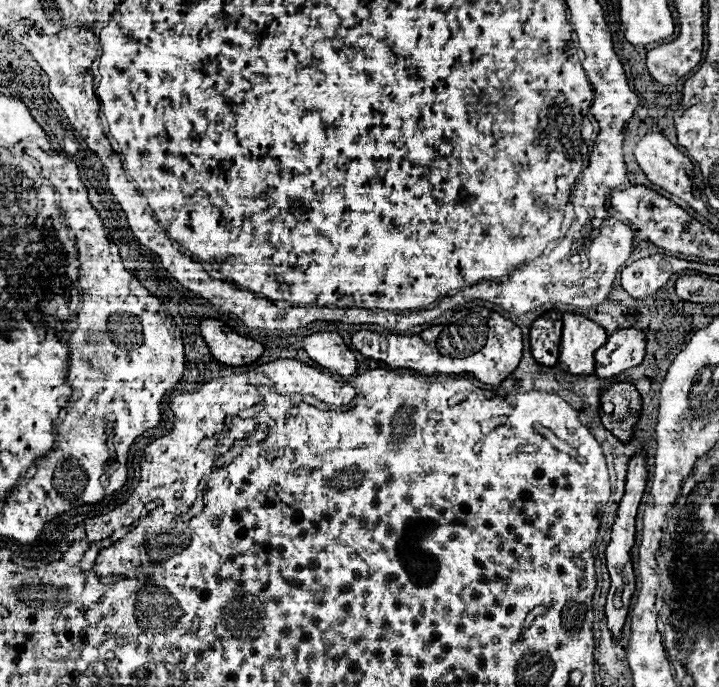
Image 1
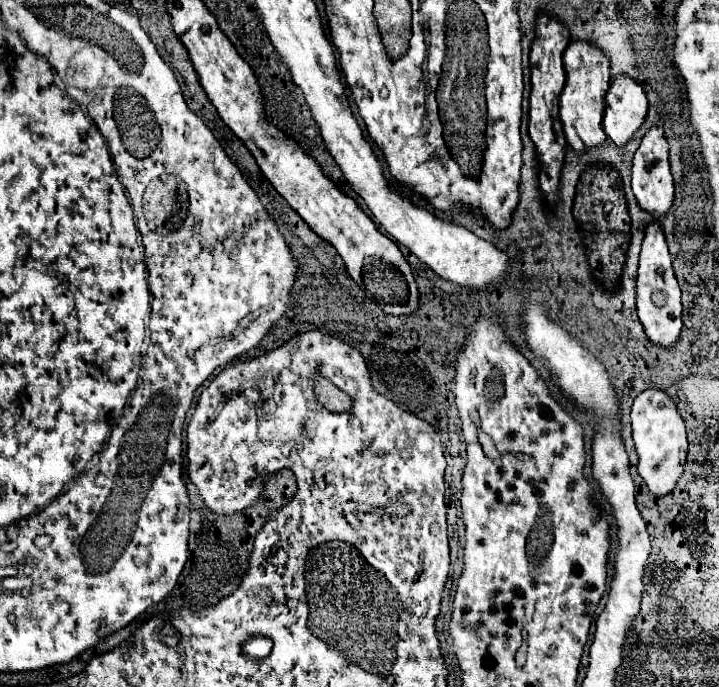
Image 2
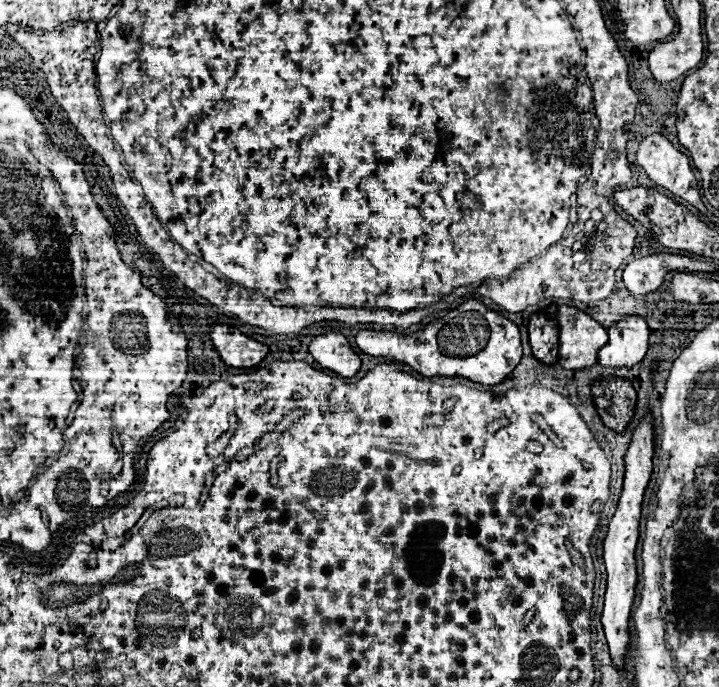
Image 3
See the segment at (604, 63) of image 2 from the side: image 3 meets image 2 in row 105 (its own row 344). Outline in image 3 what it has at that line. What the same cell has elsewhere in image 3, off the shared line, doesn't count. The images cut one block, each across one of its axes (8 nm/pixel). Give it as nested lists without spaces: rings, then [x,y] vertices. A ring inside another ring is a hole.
[[[560,306],[560,354],[558,364],[566,370],[586,370],[596,364],[598,348],[608,340],[606,328],[596,324],[588,314]]]

